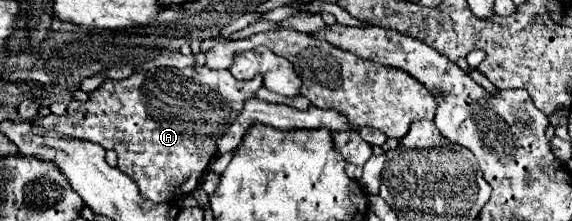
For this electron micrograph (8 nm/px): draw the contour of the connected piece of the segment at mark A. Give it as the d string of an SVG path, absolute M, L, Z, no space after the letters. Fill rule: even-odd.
M206 66L202 68L156 68L156 70L148 70L148 72L134 72L132 76L124 78L124 80L106 80L100 88L96 88L94 92L88 94L88 100L86 102L76 102L72 100L68 104L68 110L64 116L56 116L56 114L48 114L44 118L36 118L32 122L32 130L40 136L44 132L56 132L56 134L62 134L62 136L68 136L68 138L76 138L76 140L88 140L88 142L94 142L94 144L100 144L104 150L114 150L118 154L118 168L128 174L140 188L140 194L152 202L174 202L178 198L184 198L186 194L190 194L198 184L200 184L200 176L202 172L208 168L208 164L216 158L216 140L220 136L224 136L224 132L228 130L228 126L236 120L236 116L240 114L242 106L244 106L244 100L252 98L254 92L262 86L262 78L260 76L254 76L252 80L248 82L240 82L236 80L230 70L210 70Z

